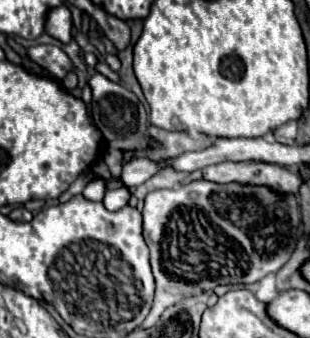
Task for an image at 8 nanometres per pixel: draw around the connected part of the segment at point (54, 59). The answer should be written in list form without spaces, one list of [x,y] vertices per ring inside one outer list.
[[[35,45],[35,47],[29,47],[27,49],[27,57],[33,63],[45,67],[55,79],[63,79],[73,69],[69,57],[55,45]]]

